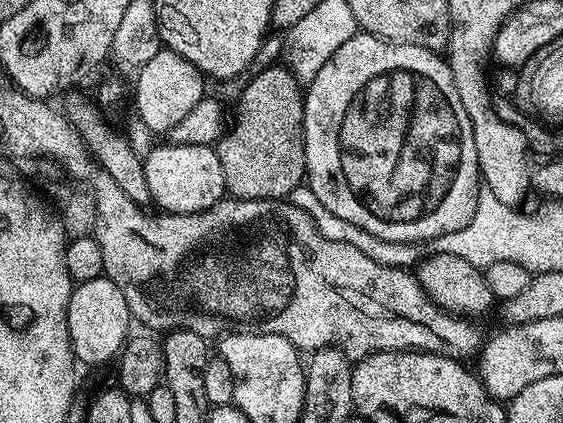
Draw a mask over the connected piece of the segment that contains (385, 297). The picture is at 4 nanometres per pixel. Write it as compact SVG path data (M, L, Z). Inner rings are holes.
M109 177L102 179L103 183L100 184L99 190L97 189L97 201L99 204L99 225L95 227L93 231L93 237L97 240L97 244L101 244L101 256L103 257L103 273L109 280L113 280L113 284L117 284L117 288L121 288L121 296L125 296L125 300L129 304L131 309L131 317L136 323L144 322L146 329L151 332L169 332L174 328L182 328L184 330L192 330L201 335L202 338L209 340L209 308L211 310L221 310L221 312L233 312L233 314L255 314L255 312L263 312L263 310L271 310L271 308L281 308L285 304L285 292L287 292L287 282L285 282L285 254L287 254L287 246L295 246L295 252L301 250L301 254L305 256L305 250L307 254L311 252L319 252L319 264L325 266L325 270L339 270L343 276L347 274L347 280L353 280L349 282L347 288L353 288L349 290L351 298L355 298L355 294L359 296L359 306L363 310L367 310L369 306L363 306L363 304L371 304L371 308L375 310L393 310L393 312L399 312L399 314L405 314L413 320L419 320L423 324L429 324L433 328L435 334L443 336L451 350L438 350L441 352L441 356L446 358L457 358L460 360L468 360L467 358L474 359L476 355L480 353L481 347L484 345L484 335L479 335L479 330L474 326L474 321L468 320L466 317L453 314L449 310L444 310L443 307L439 306L423 290L423 285L419 282L418 277L410 269L402 266L386 266L385 264L377 264L373 260L369 260L369 256L365 256L365 252L361 252L358 248L353 248L353 244L345 244L344 242L334 242L334 244L321 244L321 232L313 224L313 220L305 212L301 212L290 200L276 200L273 198L262 198L261 200L245 200L240 198L238 200L227 196L224 197L222 202L216 204L212 210L203 210L200 214L173 214L162 213L159 217L161 218L150 218L141 207L135 203L136 199L132 196L126 195L125 192L117 186L117 184Z

